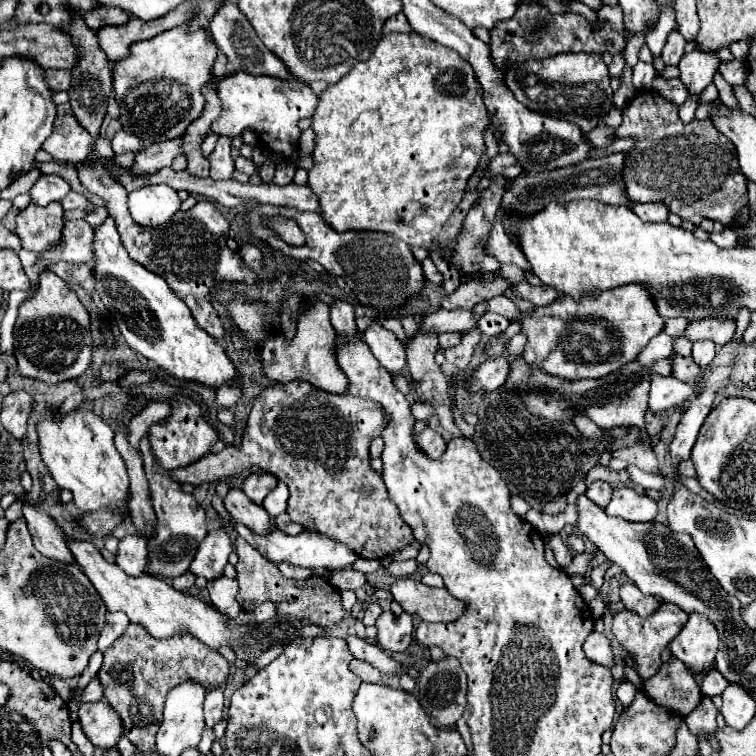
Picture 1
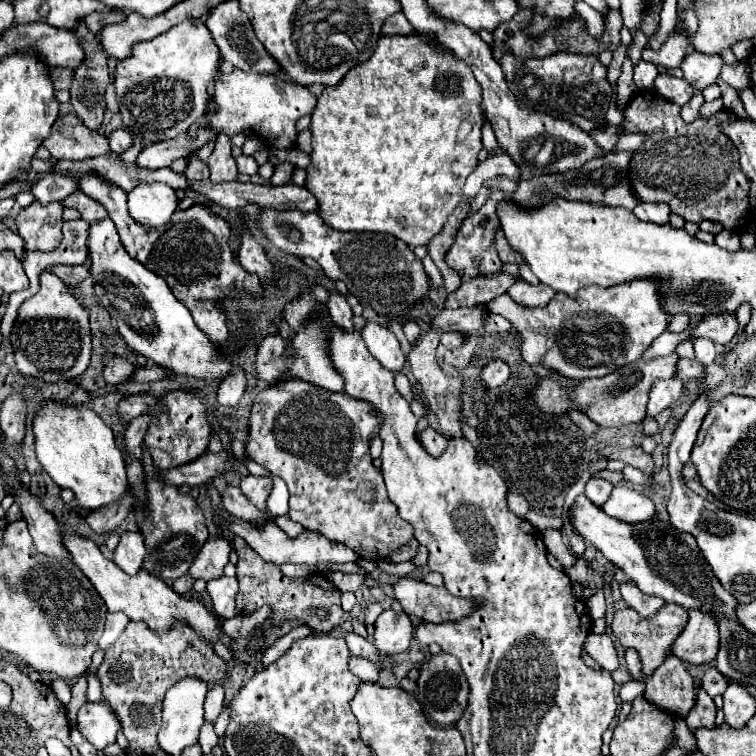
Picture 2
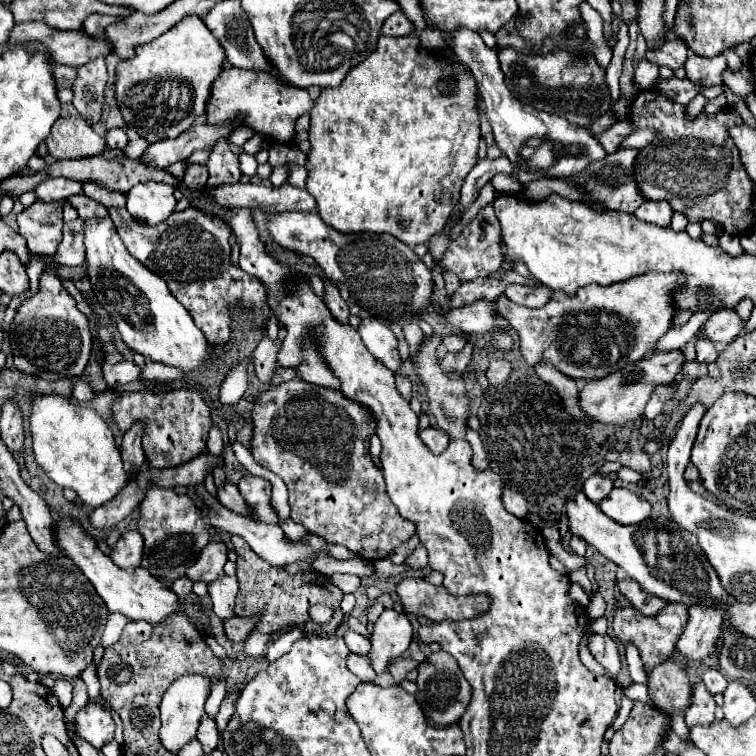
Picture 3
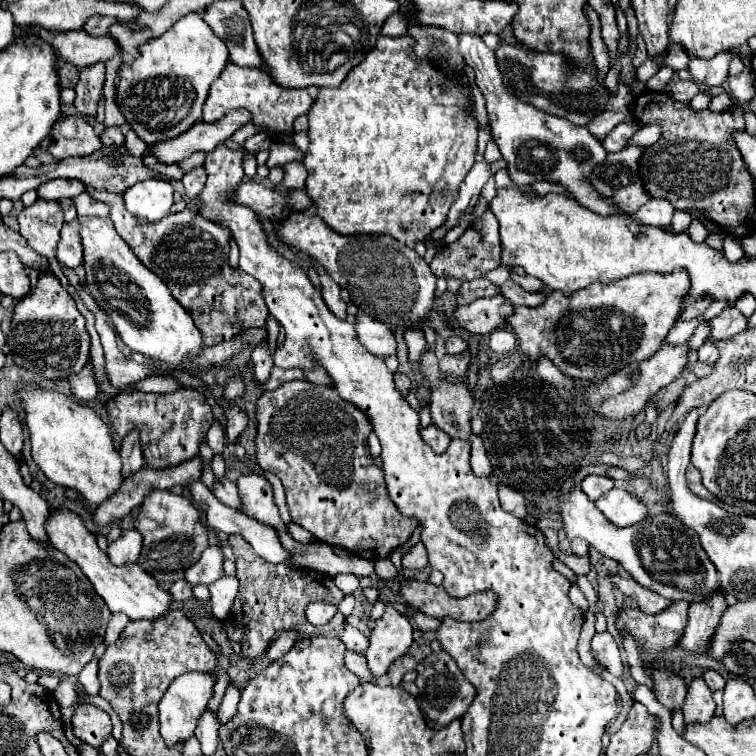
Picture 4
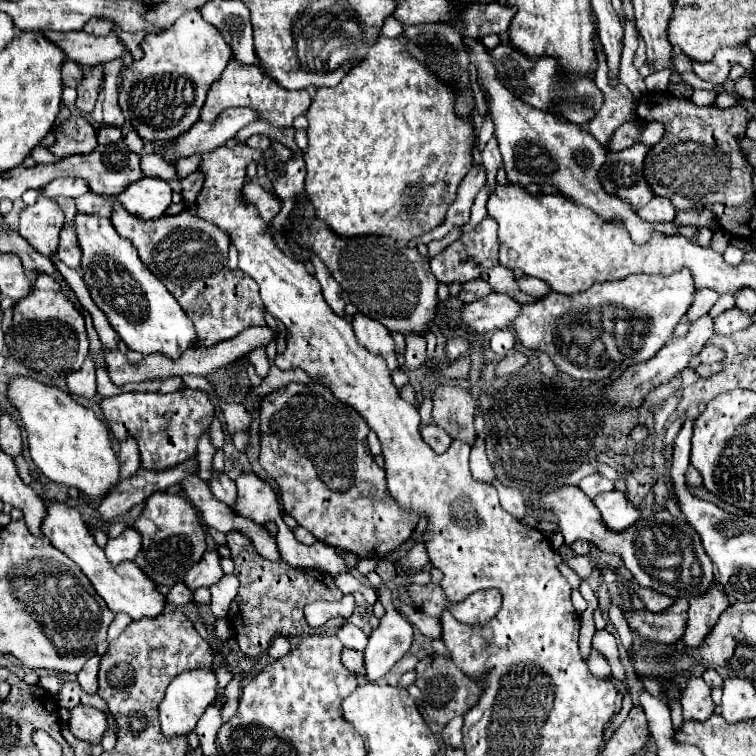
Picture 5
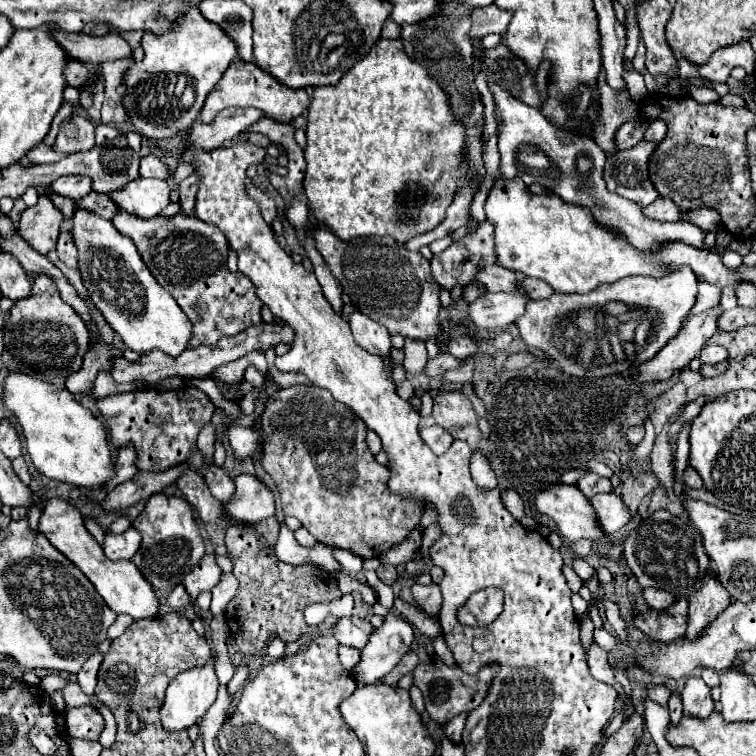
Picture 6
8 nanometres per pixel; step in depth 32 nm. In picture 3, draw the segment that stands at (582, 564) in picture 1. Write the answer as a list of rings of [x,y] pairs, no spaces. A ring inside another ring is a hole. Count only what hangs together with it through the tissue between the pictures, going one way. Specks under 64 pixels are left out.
[[[578,570],[578,572],[572,572],[570,574],[570,578],[572,578],[572,582],[578,582],[580,586],[582,586],[582,590],[588,594],[588,598],[592,600],[594,598],[594,588],[592,588],[592,584],[590,584],[590,580],[588,580],[588,576],[586,576],[586,570]]]

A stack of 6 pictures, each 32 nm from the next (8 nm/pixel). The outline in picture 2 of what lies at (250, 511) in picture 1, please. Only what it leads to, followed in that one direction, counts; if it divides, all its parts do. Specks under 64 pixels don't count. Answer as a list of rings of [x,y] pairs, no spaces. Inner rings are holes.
[[[226,486],[226,490],[220,494],[222,496],[222,506],[234,514],[234,516],[240,516],[248,522],[254,522],[254,524],[262,524],[264,522],[264,516],[260,514],[258,508],[254,508],[248,498],[244,498],[244,494],[240,492],[240,488],[236,486]]]

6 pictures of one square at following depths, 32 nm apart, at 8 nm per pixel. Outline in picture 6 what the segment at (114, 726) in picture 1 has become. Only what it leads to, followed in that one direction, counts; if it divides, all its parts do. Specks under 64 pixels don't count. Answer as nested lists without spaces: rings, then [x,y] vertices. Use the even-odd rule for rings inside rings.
[[[92,706],[66,708],[66,730],[72,738],[98,740],[102,728],[104,720]]]

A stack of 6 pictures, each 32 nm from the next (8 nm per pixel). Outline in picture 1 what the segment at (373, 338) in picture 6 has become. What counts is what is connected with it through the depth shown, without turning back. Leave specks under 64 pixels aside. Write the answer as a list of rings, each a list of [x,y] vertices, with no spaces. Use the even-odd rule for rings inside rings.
[[[372,322],[364,334],[362,334],[364,342],[368,344],[370,352],[376,356],[376,360],[388,368],[388,372],[396,374],[400,372],[404,366],[406,366],[406,352],[404,352],[404,346],[400,344],[400,340],[390,332],[386,330],[384,326]]]

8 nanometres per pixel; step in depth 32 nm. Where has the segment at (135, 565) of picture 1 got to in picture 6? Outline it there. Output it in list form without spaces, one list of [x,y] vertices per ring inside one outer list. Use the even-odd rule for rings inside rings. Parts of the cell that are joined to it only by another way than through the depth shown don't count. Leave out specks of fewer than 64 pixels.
[[[104,528],[102,548],[110,560],[130,560],[140,548],[140,532],[128,528],[122,534],[114,534],[110,528]]]

